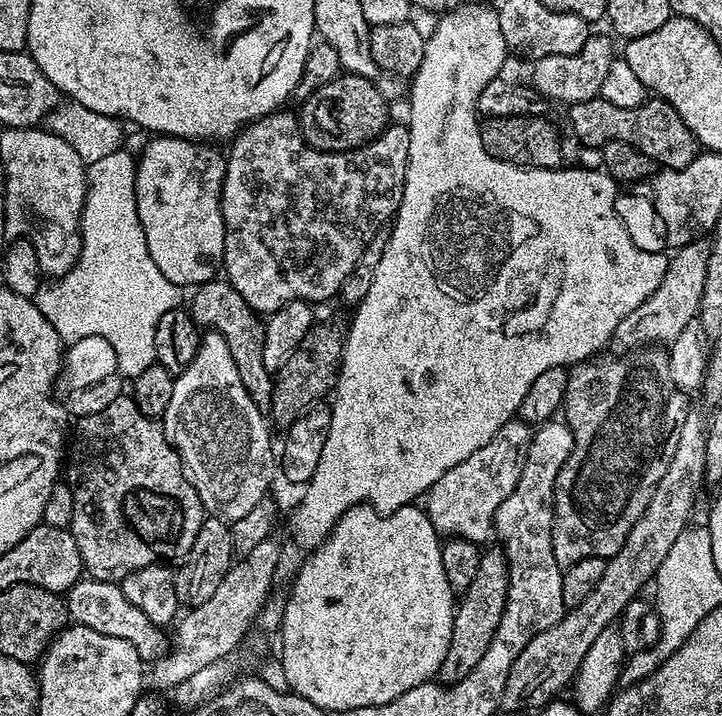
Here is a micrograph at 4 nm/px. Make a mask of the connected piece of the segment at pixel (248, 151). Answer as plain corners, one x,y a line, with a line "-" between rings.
277,110
268,116
259,116
257,120
244,125
236,133
231,141
232,149
227,149
226,163
224,165
224,188
220,191
220,209
224,219
224,262
223,275
226,277
231,291
241,300
250,305
252,311
257,314
271,314
277,312
282,306
286,306
295,300
328,300
335,297
340,287
346,282
346,278
354,270
358,258
366,250
366,246
382,229
395,217
402,202
404,193
404,179
408,169
410,158
410,134
403,123
393,123
384,129
375,140
369,144
363,144
361,148
355,148
349,152
323,152
317,148
311,148
304,141
304,135
300,132
300,121
285,110

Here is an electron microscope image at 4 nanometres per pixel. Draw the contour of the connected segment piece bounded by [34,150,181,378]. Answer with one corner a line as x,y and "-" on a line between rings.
127,150
114,154
106,154
106,158
98,158
98,162
87,165
86,175
88,189
84,195
84,205
80,215
80,253
70,271
63,276
48,282
48,285
34,296
38,310
54,326
61,341
71,342
101,336
114,346
114,354
118,362
121,377
135,378
142,374
151,364
156,363
154,350
154,330
158,326
158,318
166,314
166,310
177,307
181,303
181,289
158,266
154,266
154,258
150,258
150,250
146,246
146,234
142,230
142,222
138,222
138,202
136,201
136,161

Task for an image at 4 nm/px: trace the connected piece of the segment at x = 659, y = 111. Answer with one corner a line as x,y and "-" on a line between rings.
597,98
575,105
574,112
576,112
576,136
586,147
593,150
609,144
612,140
630,142
630,146
638,146
642,154
650,154
652,161
664,168
690,166
690,162
698,155
696,137
678,111
674,110
674,106
665,100
648,98
643,104
623,108
614,106
614,102

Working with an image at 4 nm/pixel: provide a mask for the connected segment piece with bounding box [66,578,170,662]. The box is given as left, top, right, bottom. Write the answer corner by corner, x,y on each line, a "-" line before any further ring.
82,578
73,588
68,589
66,603
72,624
89,626
100,634
130,642
142,661
154,662
160,659
170,646
168,637
163,633
165,631
152,623
138,606
134,606
115,581

